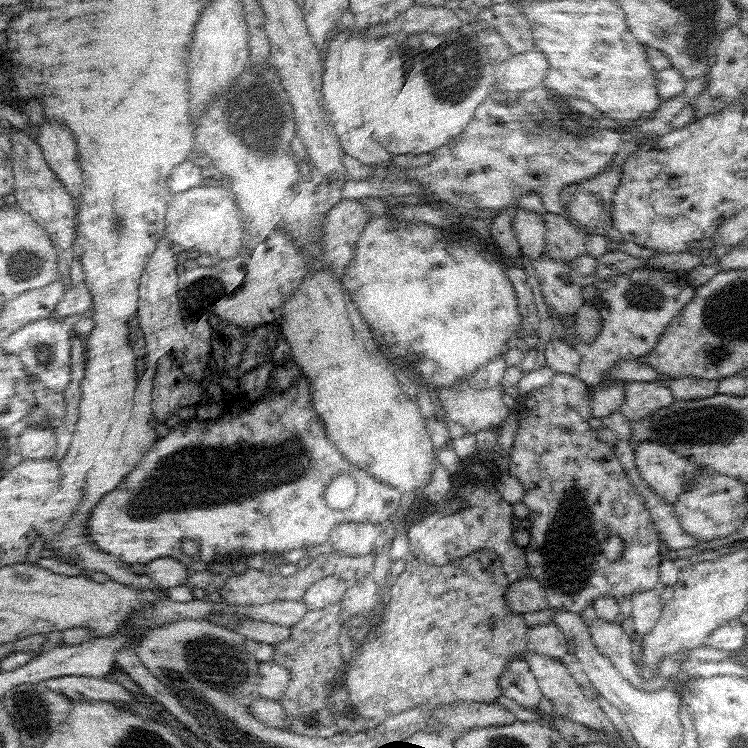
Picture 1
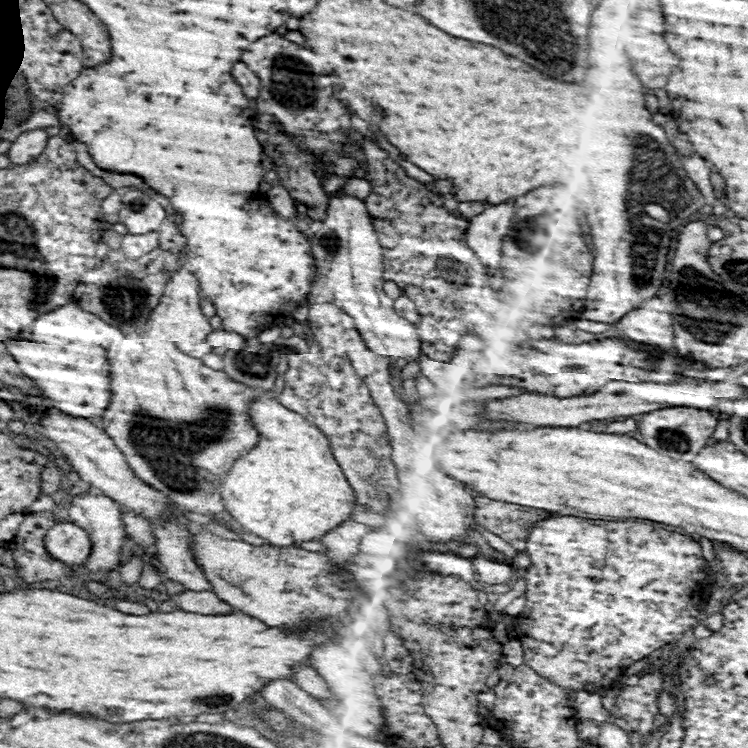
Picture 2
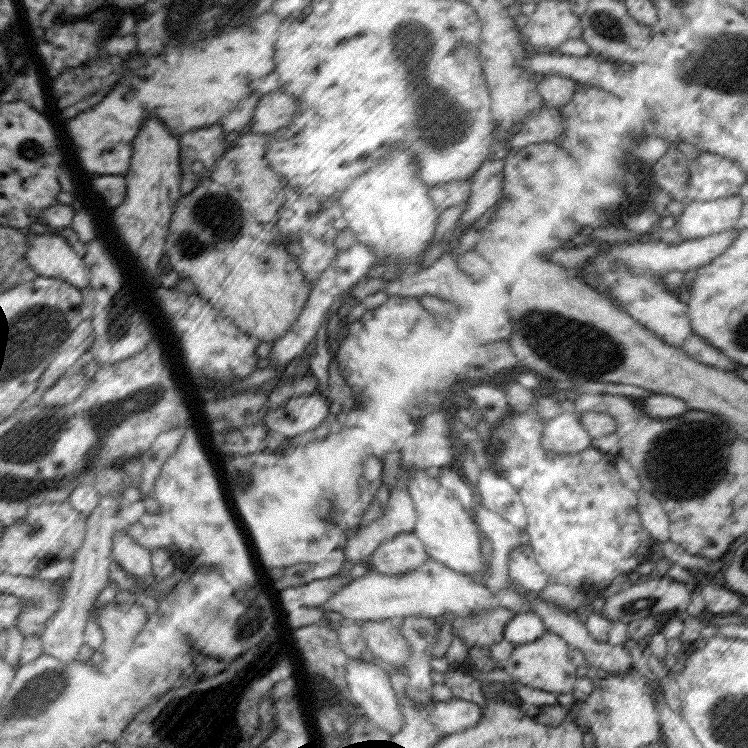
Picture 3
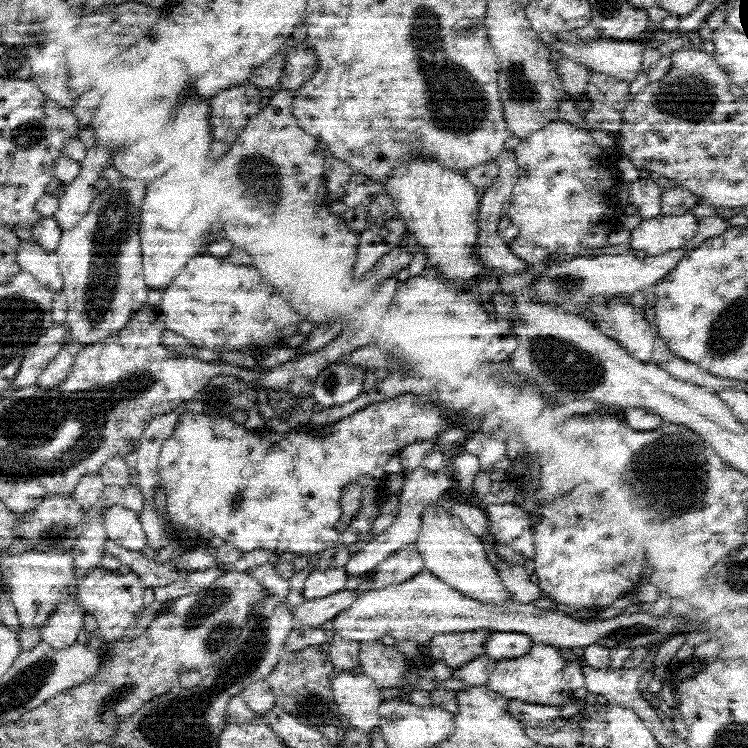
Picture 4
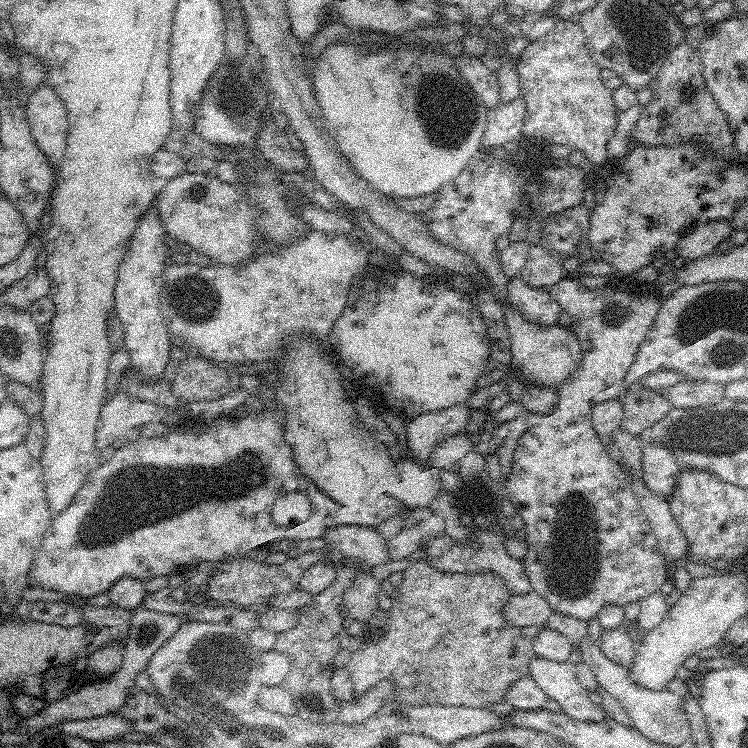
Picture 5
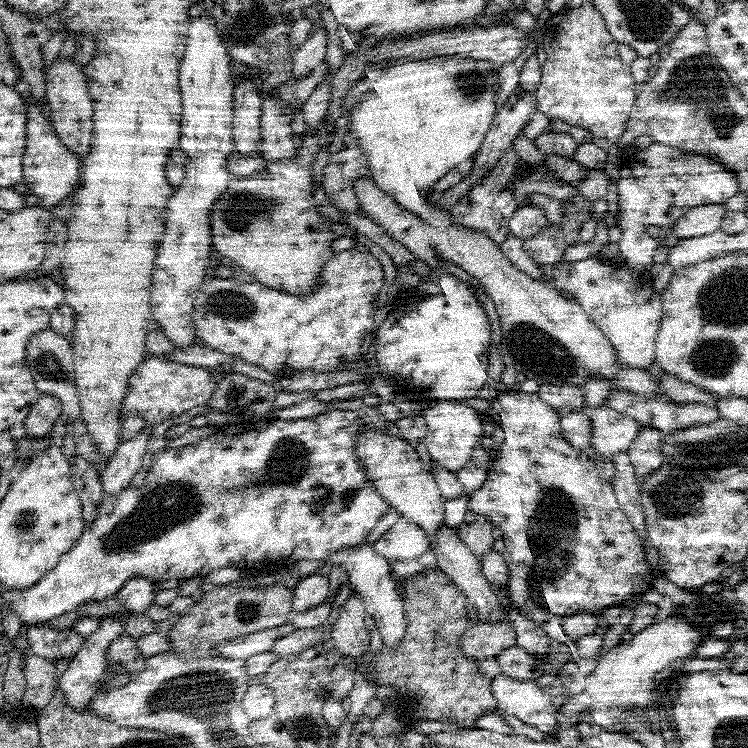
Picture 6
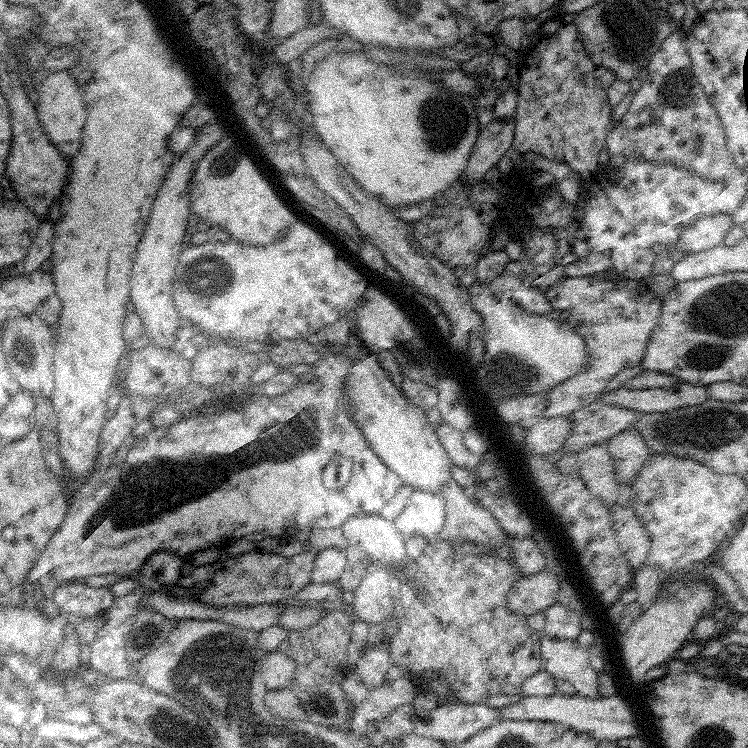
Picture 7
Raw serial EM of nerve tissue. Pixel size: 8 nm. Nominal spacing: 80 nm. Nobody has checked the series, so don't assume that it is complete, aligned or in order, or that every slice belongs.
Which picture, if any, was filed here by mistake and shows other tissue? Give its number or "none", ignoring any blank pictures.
2

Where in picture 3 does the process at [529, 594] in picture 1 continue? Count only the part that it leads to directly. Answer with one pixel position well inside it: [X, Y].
[487, 629]

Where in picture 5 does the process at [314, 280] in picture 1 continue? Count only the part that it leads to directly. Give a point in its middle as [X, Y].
[329, 445]

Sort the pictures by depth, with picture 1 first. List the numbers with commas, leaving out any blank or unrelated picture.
1, 5, 7, 6, 3, 4

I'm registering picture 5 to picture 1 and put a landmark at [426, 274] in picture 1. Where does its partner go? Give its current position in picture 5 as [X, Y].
[409, 321]

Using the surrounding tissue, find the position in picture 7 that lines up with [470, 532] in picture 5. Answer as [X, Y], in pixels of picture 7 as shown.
[470, 511]

